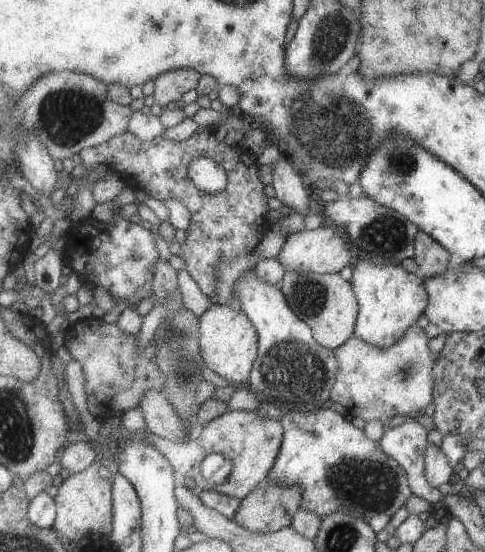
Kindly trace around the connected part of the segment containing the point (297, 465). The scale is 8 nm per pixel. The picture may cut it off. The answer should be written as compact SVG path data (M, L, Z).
M287 407L280 418L283 429L282 442L279 453L275 458L267 477L267 480L277 485L298 485L301 487L301 499L299 509L313 513L320 520L327 517L333 511L349 511L355 517L361 517L369 523L371 531L377 533L401 505L404 505L411 496L405 471L381 449L380 443L367 439L362 429L357 429L351 422L345 421L343 416L337 414L333 408L296 408Z

